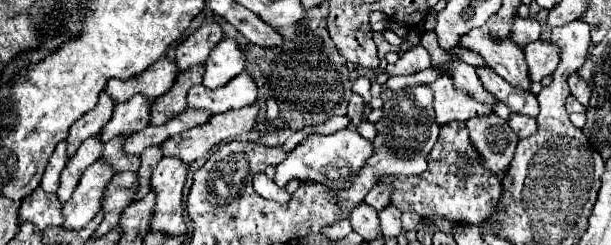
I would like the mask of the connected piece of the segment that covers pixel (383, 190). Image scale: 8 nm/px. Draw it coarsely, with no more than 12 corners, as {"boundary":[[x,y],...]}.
{"boundary":[[373,186],[365,196],[365,204],[381,212],[389,206],[391,186]]}

